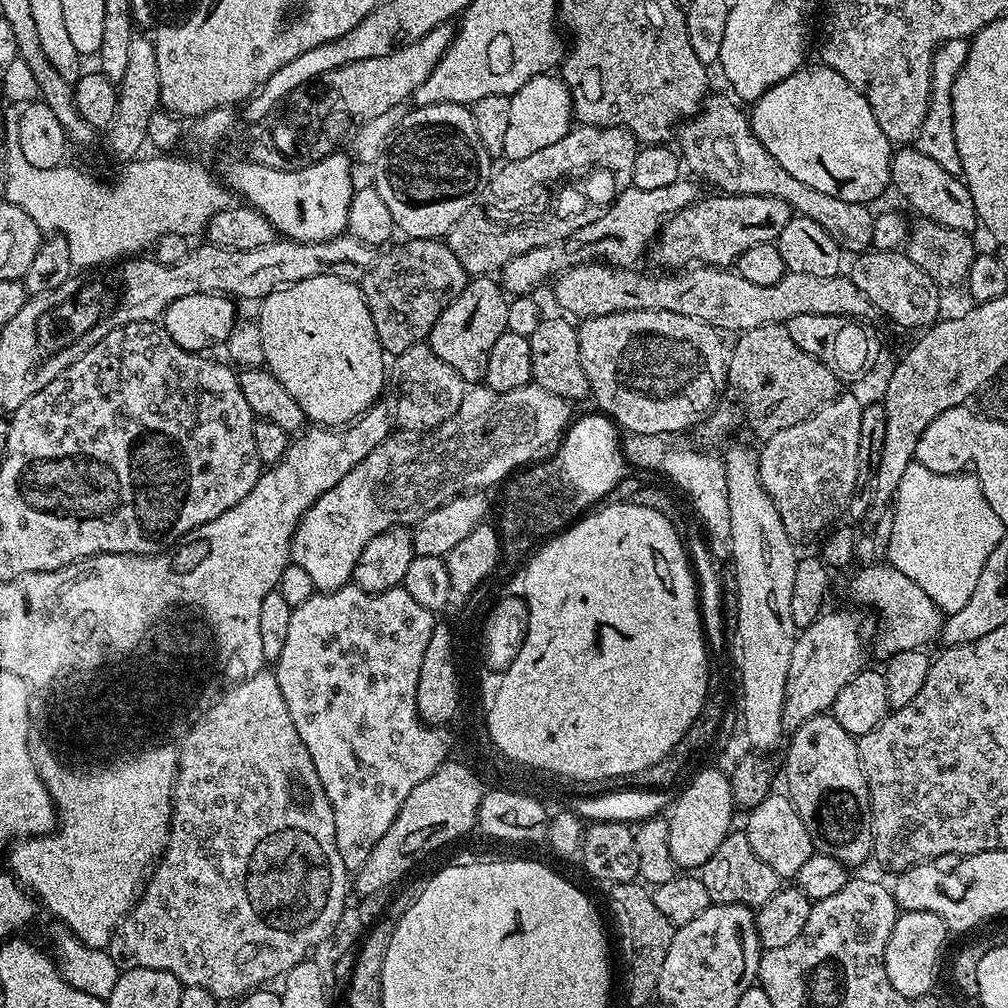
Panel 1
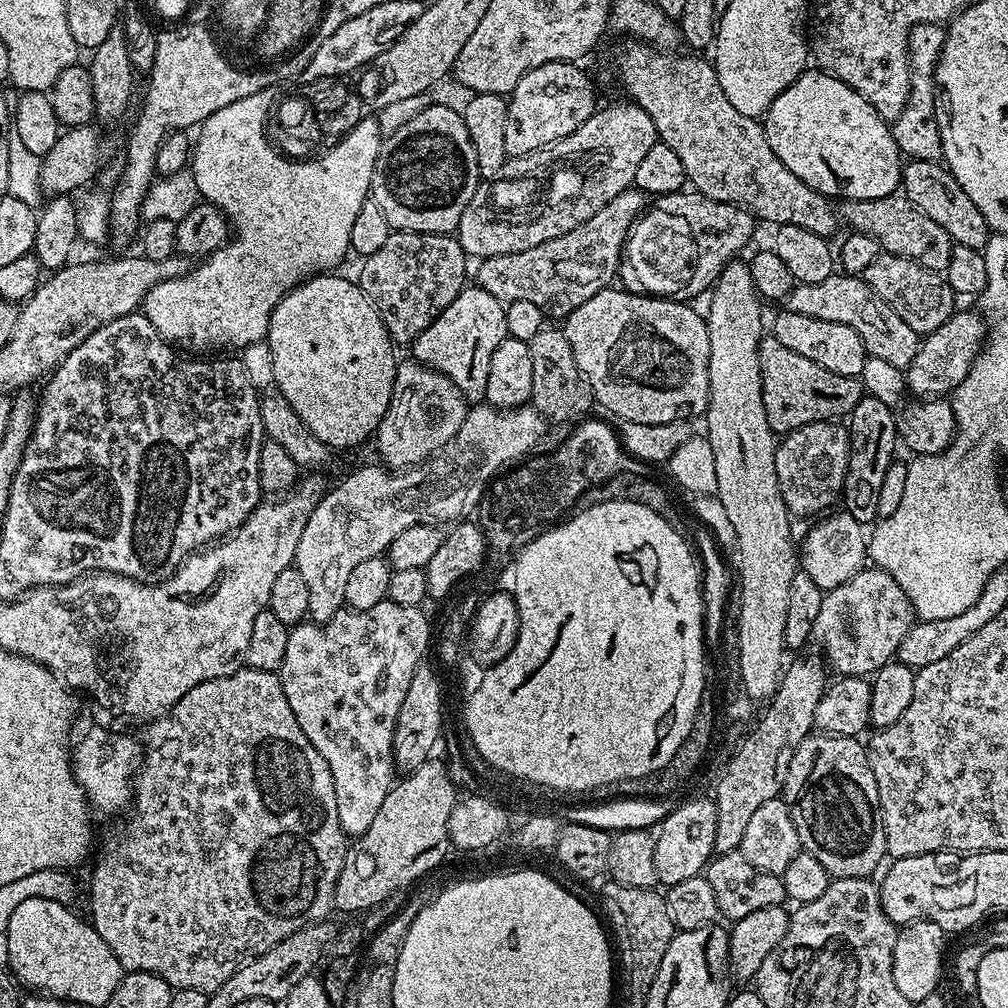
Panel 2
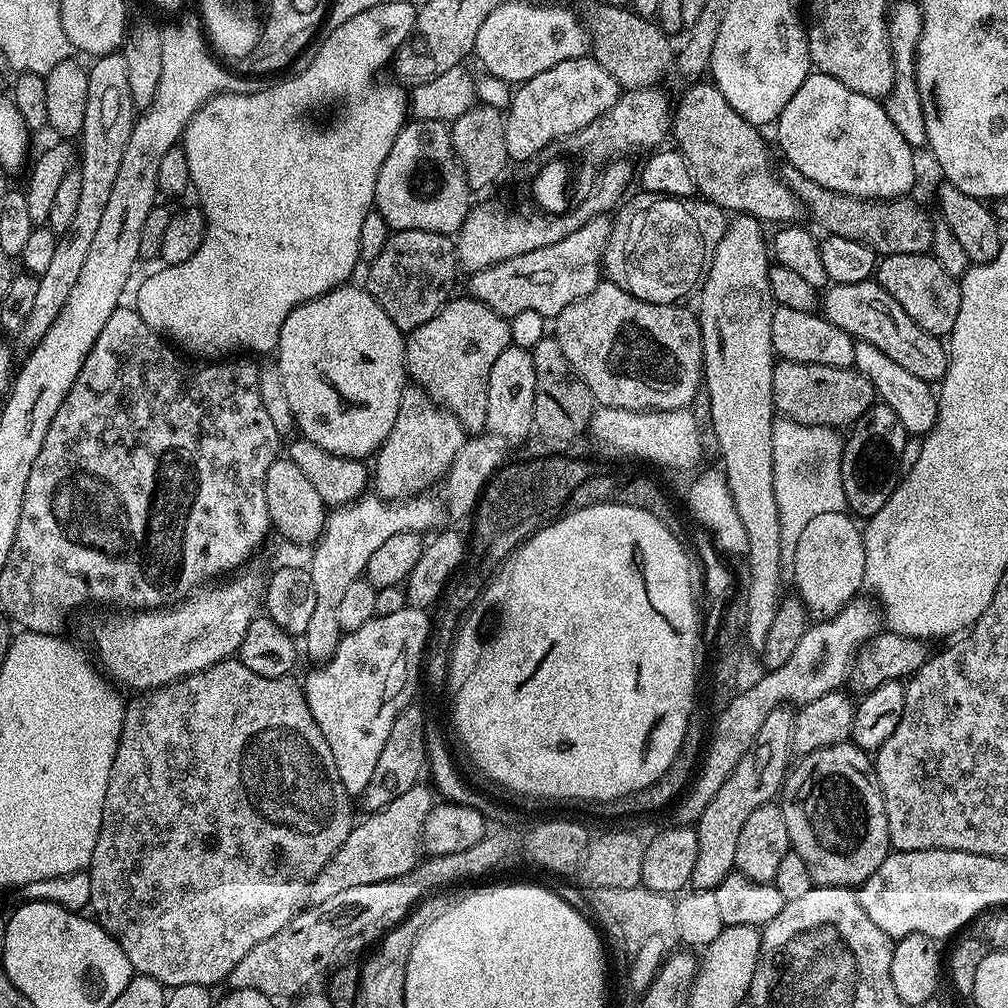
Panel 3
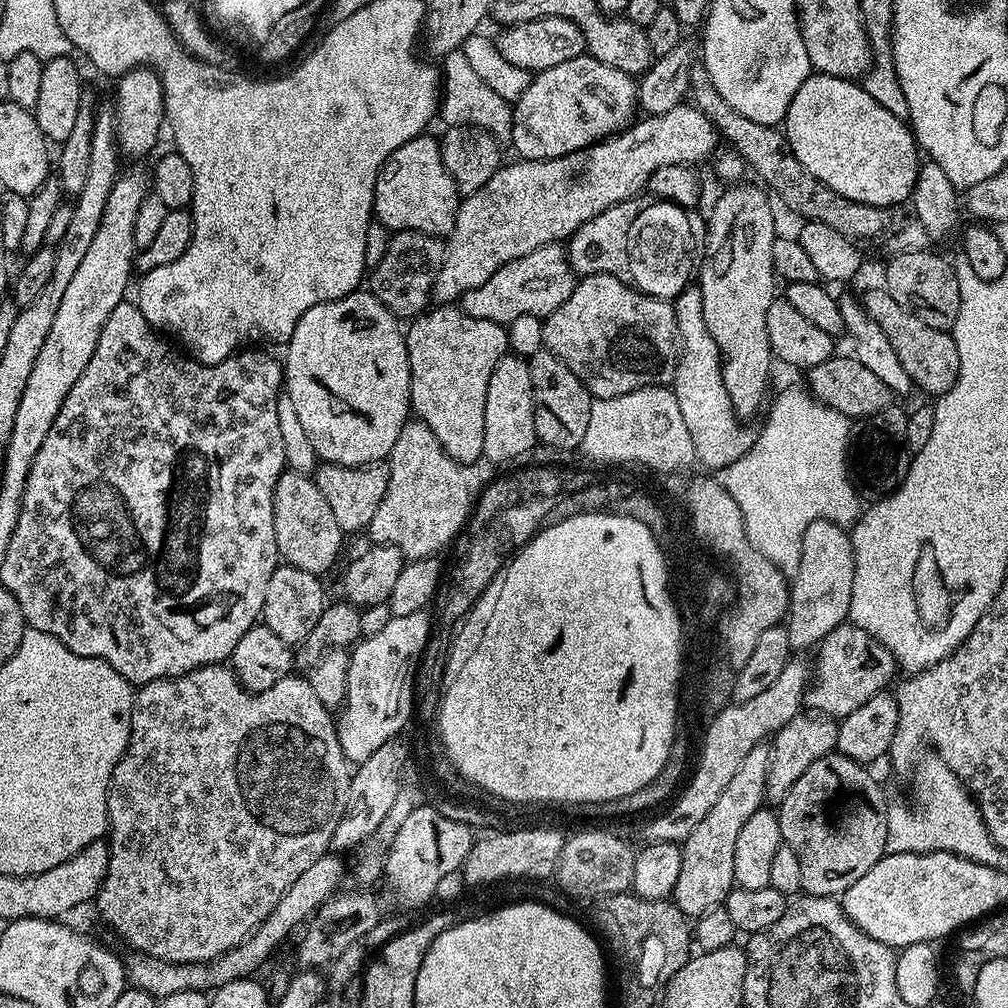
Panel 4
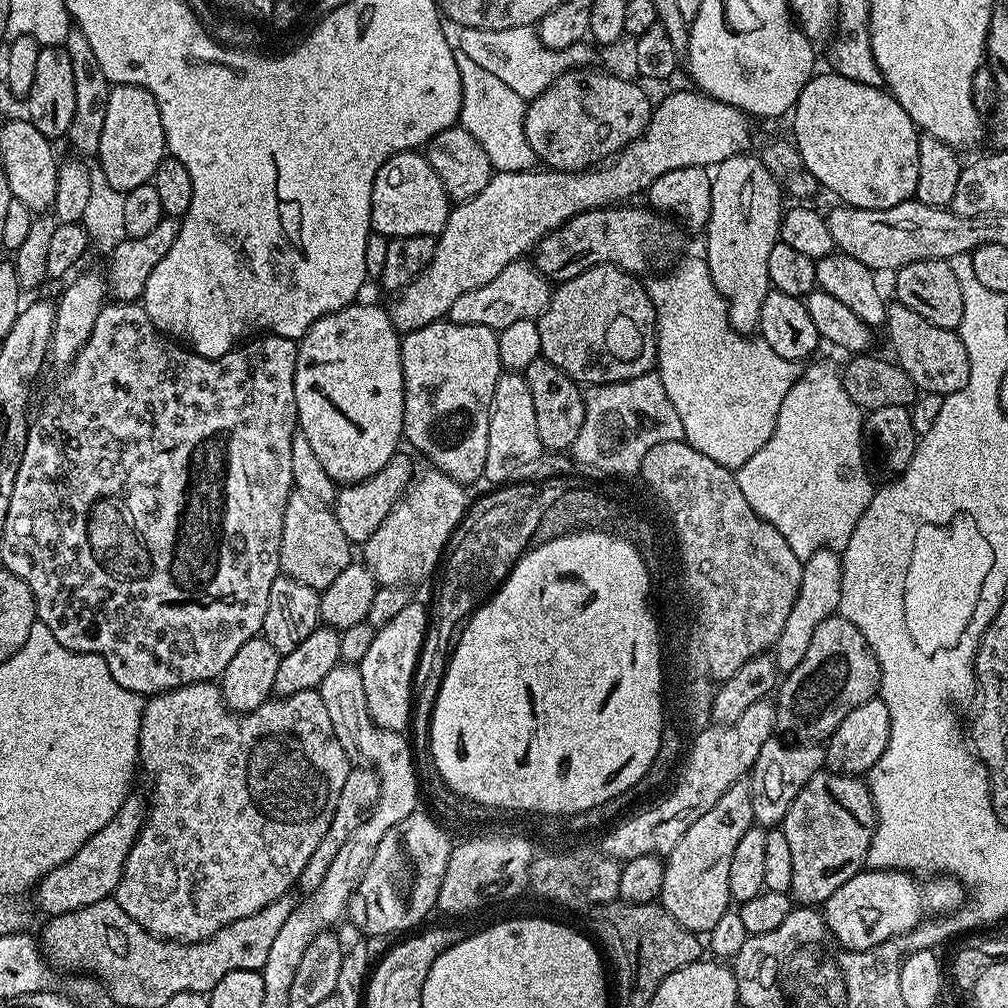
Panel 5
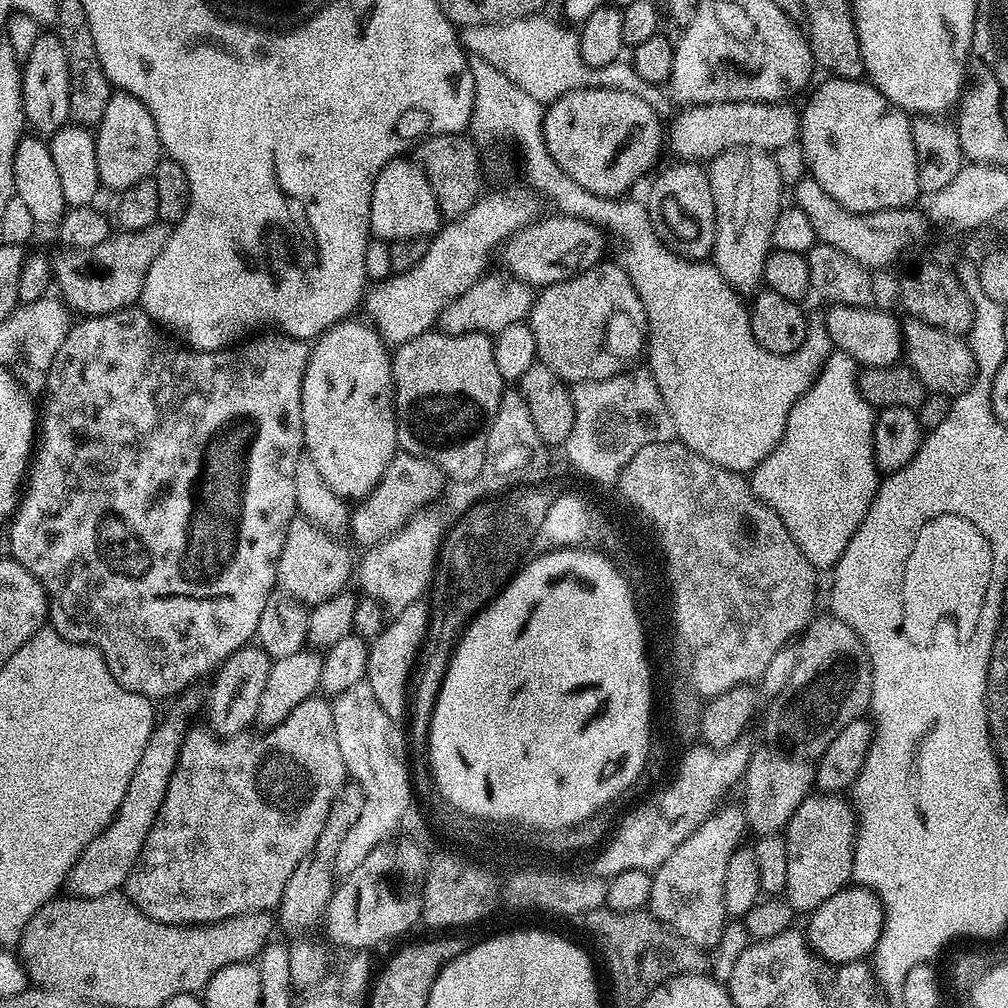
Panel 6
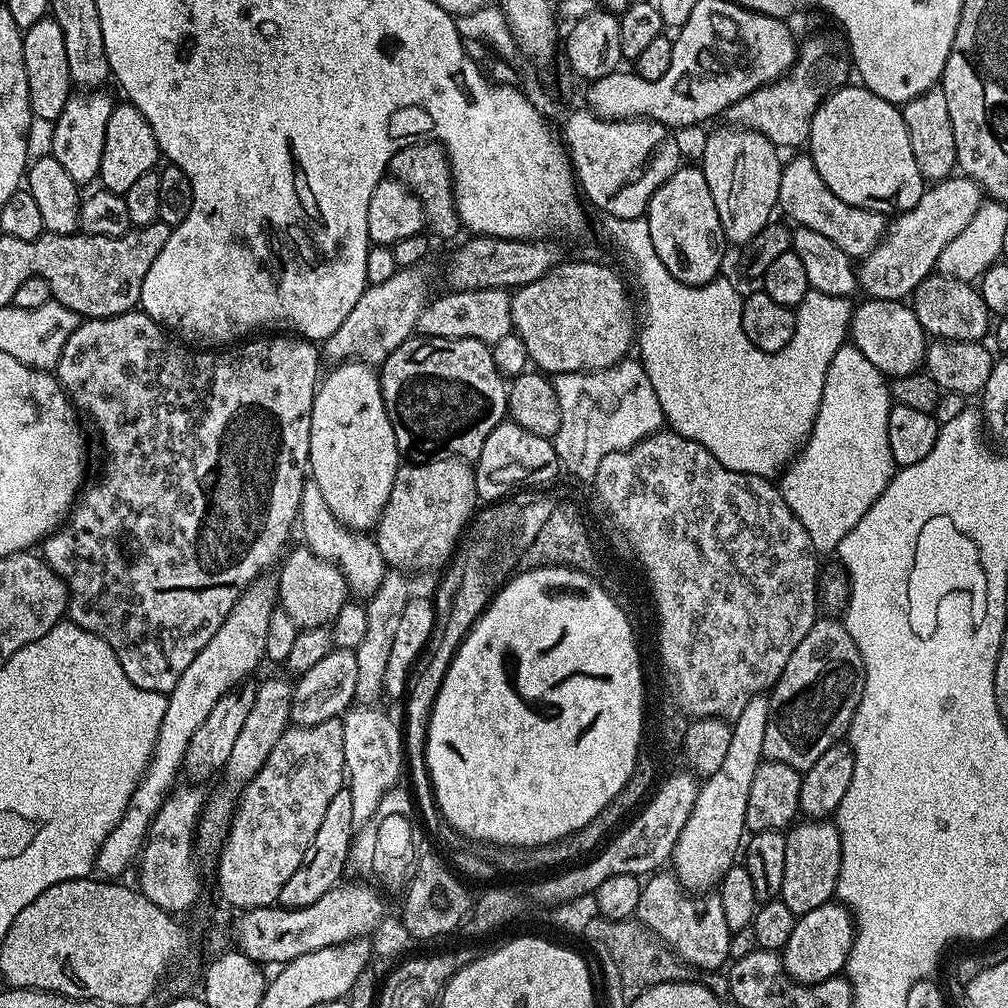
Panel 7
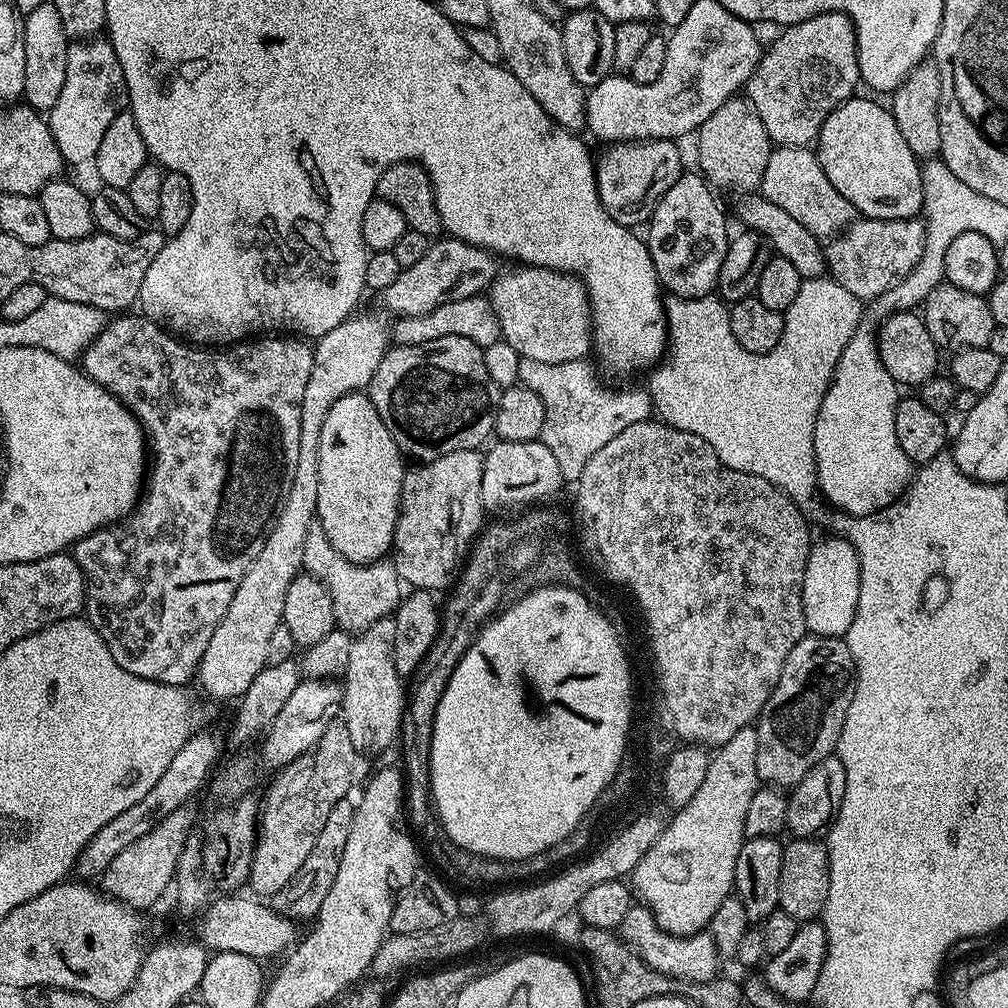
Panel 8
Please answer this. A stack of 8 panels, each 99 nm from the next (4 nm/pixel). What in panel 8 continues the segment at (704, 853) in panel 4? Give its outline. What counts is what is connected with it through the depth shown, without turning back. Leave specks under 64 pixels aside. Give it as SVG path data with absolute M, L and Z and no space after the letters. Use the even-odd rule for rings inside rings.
M639 902L633 903L632 908L626 910L626 918L622 918L618 935L640 955L642 962L658 970L658 974L690 982L710 982L721 975L722 957L714 938L707 931L695 932L690 937L672 936L658 926L651 910Z

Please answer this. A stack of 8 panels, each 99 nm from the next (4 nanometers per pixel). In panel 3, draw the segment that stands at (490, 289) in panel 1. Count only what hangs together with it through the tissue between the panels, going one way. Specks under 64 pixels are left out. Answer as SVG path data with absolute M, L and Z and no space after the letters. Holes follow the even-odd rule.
M467 294L457 295L444 305L442 311L434 314L430 322L418 326L413 332L407 333L404 342L404 362L406 372L412 376L417 385L430 394L442 407L453 412L458 418L458 422L464 427L465 433L480 434L487 429L486 422L486 386L490 378L490 366L494 366L494 361L498 359L498 354L506 350L512 343L508 320L499 316L490 306L482 302L473 300Z

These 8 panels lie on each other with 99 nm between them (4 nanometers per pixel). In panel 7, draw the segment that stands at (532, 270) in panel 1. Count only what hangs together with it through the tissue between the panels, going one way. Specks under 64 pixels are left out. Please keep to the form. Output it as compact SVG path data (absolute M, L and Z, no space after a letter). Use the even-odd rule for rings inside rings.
M475 288L461 292L445 291L445 296L429 299L422 310L418 325L419 335L434 338L474 338L486 345L494 345L502 338L513 335L512 326L512 297L502 288Z

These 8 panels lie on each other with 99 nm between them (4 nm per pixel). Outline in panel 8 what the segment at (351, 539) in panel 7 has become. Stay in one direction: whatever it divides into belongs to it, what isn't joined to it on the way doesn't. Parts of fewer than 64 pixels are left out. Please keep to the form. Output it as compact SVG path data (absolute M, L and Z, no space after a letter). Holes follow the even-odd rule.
M313 526L306 534L306 550L302 550L302 562L304 563L303 571L307 575L318 578L322 582L322 586L326 586L326 590L334 602L334 618L337 625L349 634L365 632L367 628L374 626L374 622L389 619L395 613L396 607L400 605L402 581L398 570L392 565L391 559L378 560L375 564L350 562L342 554L338 554L338 550L334 550L334 546L330 546L330 538L326 538L326 534L318 526Z

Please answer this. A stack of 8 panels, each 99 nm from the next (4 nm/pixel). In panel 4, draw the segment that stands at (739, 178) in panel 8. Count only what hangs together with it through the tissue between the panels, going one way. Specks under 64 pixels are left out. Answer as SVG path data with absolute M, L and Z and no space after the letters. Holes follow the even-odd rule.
M740 182L729 192L724 192L716 200L716 205L712 208L712 213L708 216L708 241L704 244L704 261L698 264L698 287L702 294L702 318L706 318L706 330L710 330L710 338L714 338L714 342L718 342L718 350L724 365L724 385L730 394L730 402L732 409L736 411L737 417L752 416L765 403L764 391L768 388L768 375L772 372L772 364L774 365L774 357L772 355L772 347L770 346L770 334L766 334L766 310L770 310L772 301L777 299L778 288L776 292L776 284L778 285L778 277L776 271L772 269L772 247L778 235L776 229L776 216L772 213L773 201L770 199L769 193L763 187L748 184L749 182Z

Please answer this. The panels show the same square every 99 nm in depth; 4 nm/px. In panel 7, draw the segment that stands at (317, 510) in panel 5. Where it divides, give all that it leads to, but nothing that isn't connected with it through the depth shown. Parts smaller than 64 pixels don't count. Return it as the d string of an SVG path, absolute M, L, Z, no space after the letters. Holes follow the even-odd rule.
M307 546L299 547L292 553L289 551L279 565L278 604L282 611L294 618L297 629L323 628L331 625L342 606L349 603L350 589L346 578L333 561L323 560Z

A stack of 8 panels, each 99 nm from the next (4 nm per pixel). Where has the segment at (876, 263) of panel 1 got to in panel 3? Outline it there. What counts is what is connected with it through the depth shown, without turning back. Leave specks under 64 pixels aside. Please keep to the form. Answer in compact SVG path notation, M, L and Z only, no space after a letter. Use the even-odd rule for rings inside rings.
M890 254L880 256L874 273L876 283L880 284L930 334L944 338L954 330L954 322L958 322L958 306L960 305L959 279L946 270L942 270L942 262L938 262L931 254Z

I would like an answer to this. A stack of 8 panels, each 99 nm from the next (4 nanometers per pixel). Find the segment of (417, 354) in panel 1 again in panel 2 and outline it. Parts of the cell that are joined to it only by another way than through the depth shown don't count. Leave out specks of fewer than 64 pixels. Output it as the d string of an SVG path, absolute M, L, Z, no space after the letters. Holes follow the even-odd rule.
M415 358L407 359L401 359L396 365L390 406L374 433L381 456L379 459L396 470L421 464L429 456L443 452L454 434L462 430L462 422L467 418L470 407L469 401L460 395L458 386L454 386L450 378L427 368Z

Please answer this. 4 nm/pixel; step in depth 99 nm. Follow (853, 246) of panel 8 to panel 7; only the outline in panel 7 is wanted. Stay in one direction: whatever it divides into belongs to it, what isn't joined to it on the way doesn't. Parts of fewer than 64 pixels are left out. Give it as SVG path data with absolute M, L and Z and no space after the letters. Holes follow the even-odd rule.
M953 174L946 180L933 183L922 194L918 206L914 206L908 212L901 212L895 217L896 220L887 225L884 239L880 241L875 250L868 256L863 257L858 264L858 288L865 297L873 300L904 300L911 297L912 291L928 276L933 275L938 258L966 226L978 214L982 203L982 189L979 184L975 184L968 176L963 174Z

